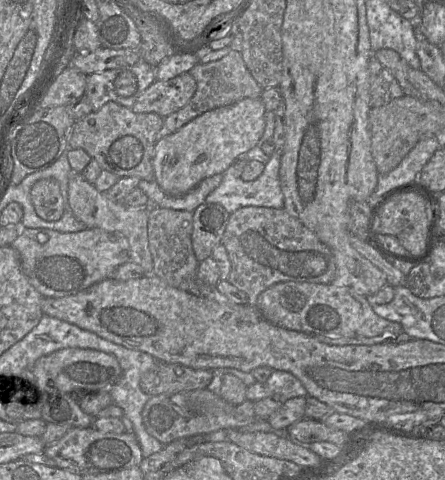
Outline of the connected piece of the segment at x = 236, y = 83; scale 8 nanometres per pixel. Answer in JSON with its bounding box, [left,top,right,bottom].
[156,50,264,142]

